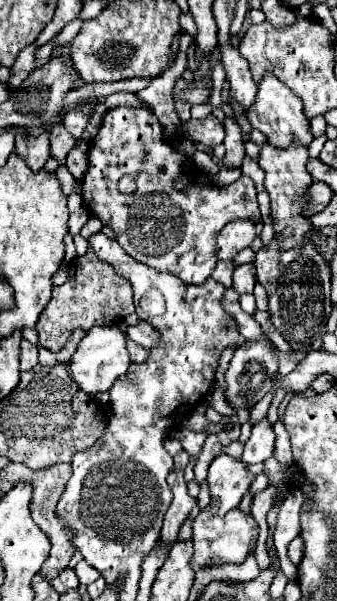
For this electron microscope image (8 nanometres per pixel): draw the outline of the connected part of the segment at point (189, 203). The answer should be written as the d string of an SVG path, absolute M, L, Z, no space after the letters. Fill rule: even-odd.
M112 108L104 114L98 134L92 140L92 148L88 152L88 174L82 180L82 198L88 208L88 212L96 214L104 224L108 224L114 234L116 242L138 262L152 266L156 270L166 270L184 280L186 284L202 284L212 270L216 268L216 236L218 232L230 222L238 218L250 218L260 226L260 210L258 210L257 190L254 182L248 176L240 176L236 184L230 186L210 186L202 184L196 176L196 172L186 170L192 162L190 156L184 156L176 152L164 136L164 130L156 116L146 110L134 110L134 108ZM126 174L136 176L138 190L132 196L120 194L118 180ZM186 176L190 180L190 188L184 192L174 190L174 182L178 178Z

